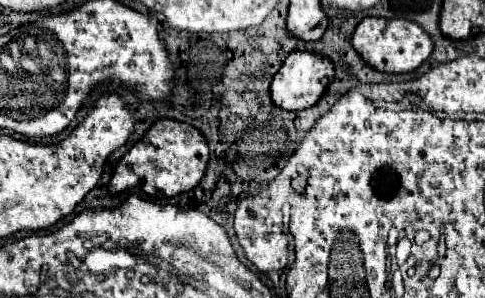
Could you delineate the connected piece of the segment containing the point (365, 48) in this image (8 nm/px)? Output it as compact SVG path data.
M363 18L355 28L351 46L363 58L367 66L387 74L401 74L417 70L433 52L433 42L429 34L409 20L385 20L385 18Z

